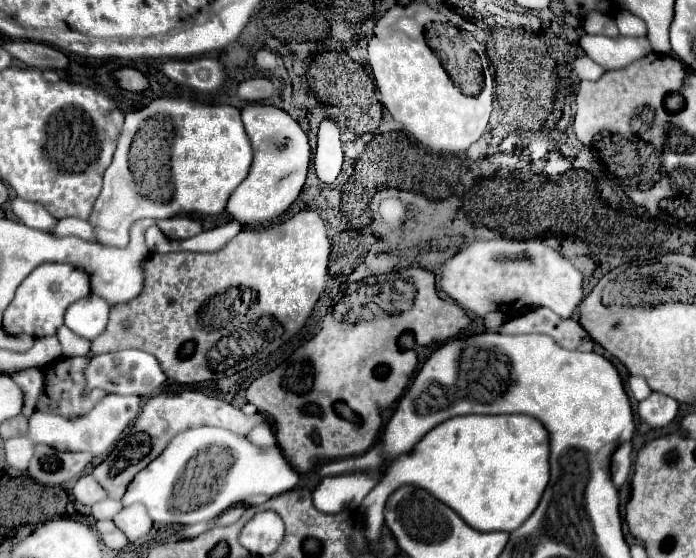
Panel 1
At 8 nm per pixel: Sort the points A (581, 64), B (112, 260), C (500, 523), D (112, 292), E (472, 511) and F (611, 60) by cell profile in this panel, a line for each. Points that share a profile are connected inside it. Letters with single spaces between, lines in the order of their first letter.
A
B D
C E
F

